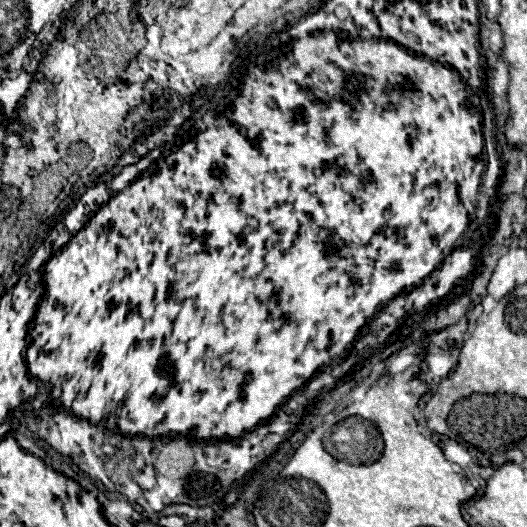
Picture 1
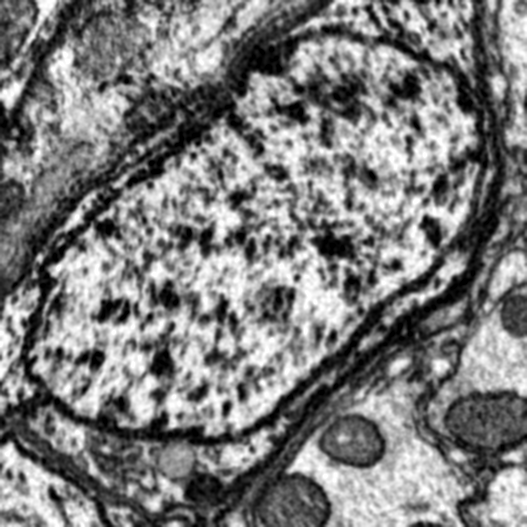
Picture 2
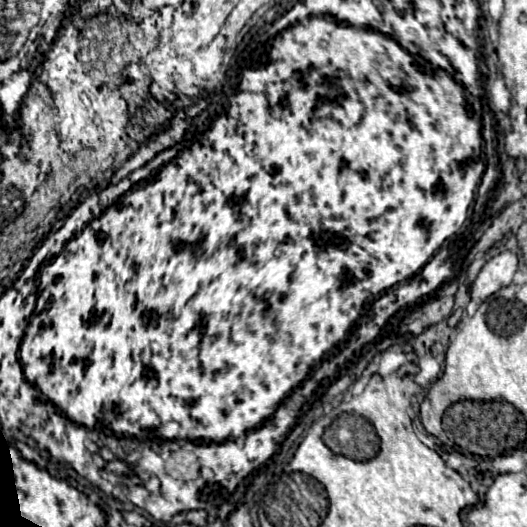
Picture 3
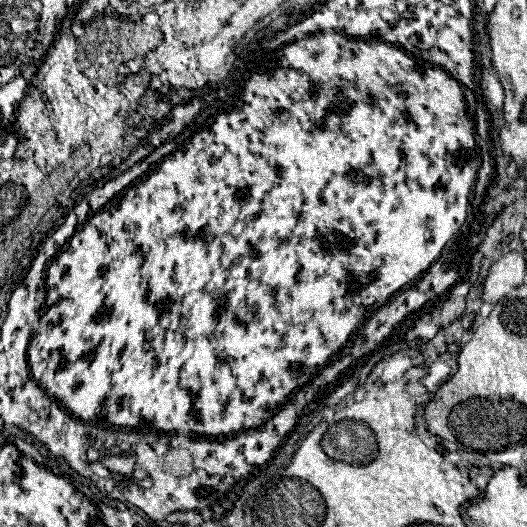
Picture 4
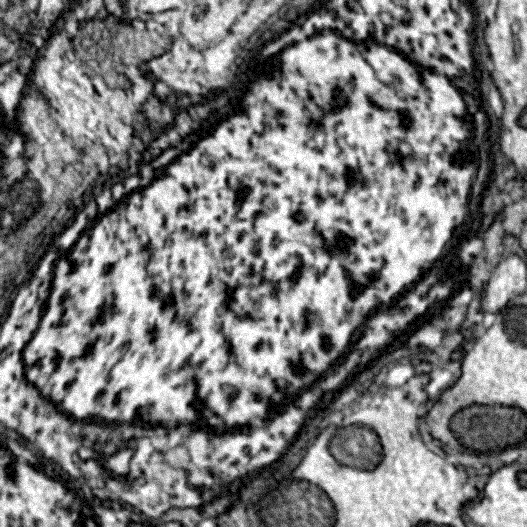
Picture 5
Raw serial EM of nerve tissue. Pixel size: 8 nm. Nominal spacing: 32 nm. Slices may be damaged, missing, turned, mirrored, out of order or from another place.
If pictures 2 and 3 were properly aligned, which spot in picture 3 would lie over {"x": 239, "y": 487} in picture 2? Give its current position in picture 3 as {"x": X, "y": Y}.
{"x": 245, "y": 485}

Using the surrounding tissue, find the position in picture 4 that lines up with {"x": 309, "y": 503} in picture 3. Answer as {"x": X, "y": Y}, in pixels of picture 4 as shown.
{"x": 306, "y": 508}

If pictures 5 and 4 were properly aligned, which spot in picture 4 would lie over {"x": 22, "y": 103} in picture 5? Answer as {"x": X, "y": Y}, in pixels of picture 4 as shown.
{"x": 20, "y": 107}

